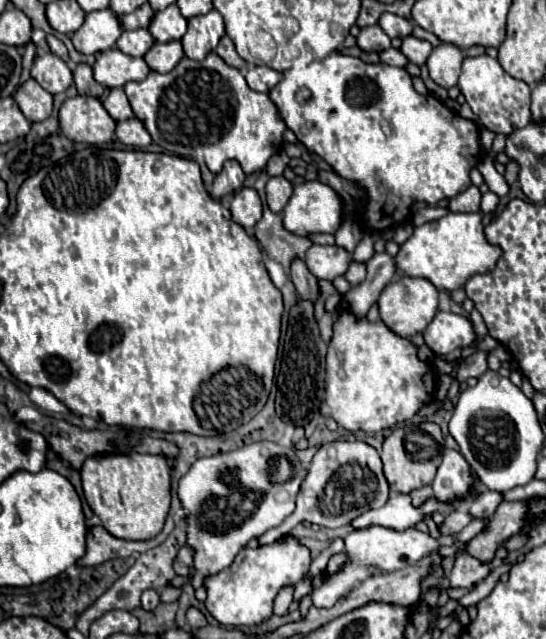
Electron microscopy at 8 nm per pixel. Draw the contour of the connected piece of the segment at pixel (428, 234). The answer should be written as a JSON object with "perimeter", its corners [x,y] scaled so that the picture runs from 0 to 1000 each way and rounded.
{"perimeter":[[[824,332],[806,344],[780,347],[758,357],[755,369],[740,382],[733,382],[733,391],[722,401],[722,413],[725,413],[725,429],[780,435],[802,454],[832,457],[846,451],[861,432],[901,426],[908,419],[916,397],[919,397],[916,388],[890,376],[879,332],[857,332],[857,335]]]}

